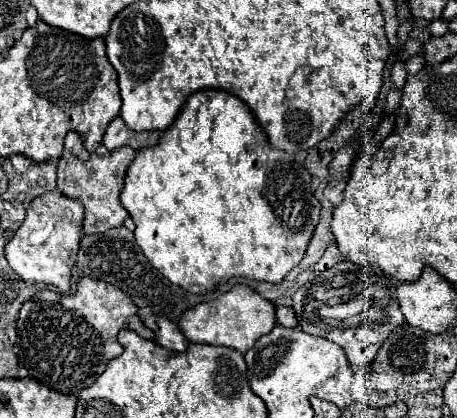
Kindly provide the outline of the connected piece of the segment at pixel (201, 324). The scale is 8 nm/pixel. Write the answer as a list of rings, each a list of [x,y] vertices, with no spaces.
[[[234,285],[228,293],[220,295],[214,301],[194,305],[182,313],[178,319],[180,331],[186,335],[188,341],[194,343],[208,343],[208,345],[224,345],[238,349],[240,353],[246,353],[248,347],[256,343],[262,335],[272,331],[276,325],[274,305],[266,299],[262,299],[254,289],[246,285]]]

